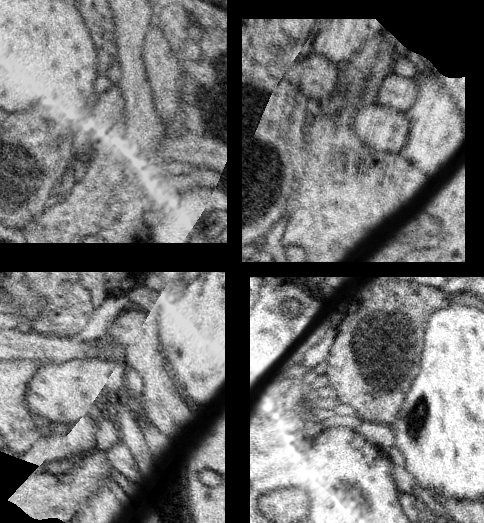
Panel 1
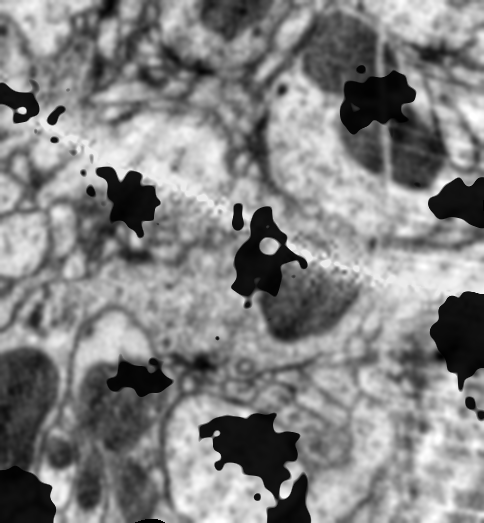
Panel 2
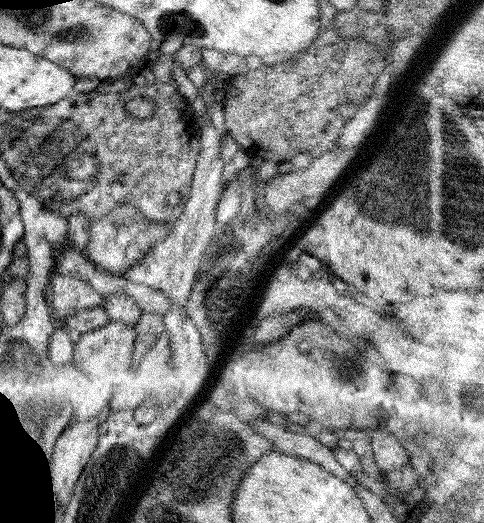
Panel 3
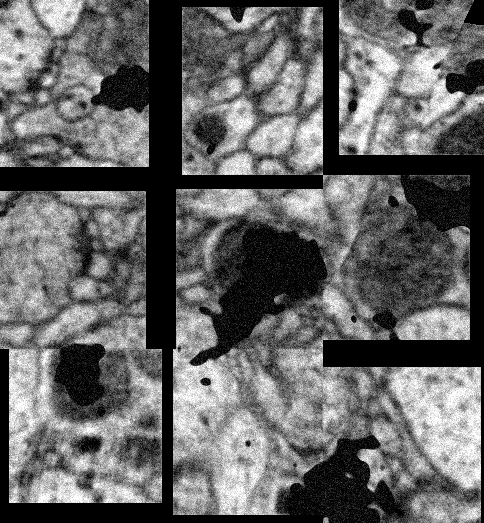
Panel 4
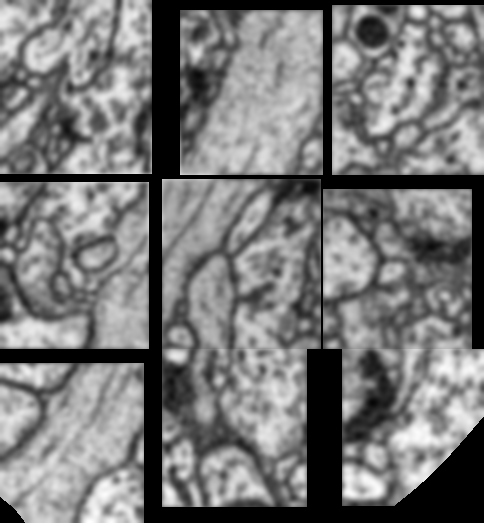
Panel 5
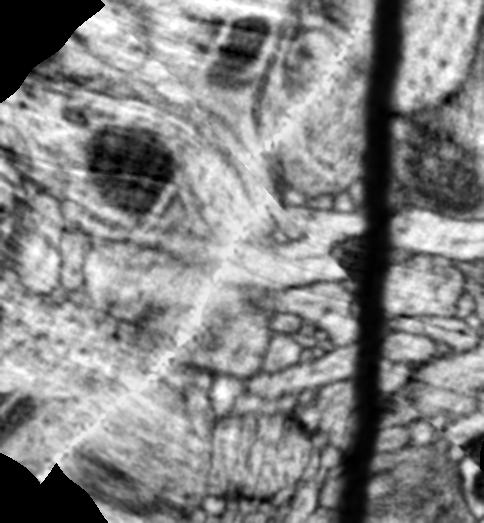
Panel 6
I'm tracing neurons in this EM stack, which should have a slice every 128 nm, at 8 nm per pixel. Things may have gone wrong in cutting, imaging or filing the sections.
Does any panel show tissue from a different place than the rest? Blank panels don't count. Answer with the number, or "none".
5

